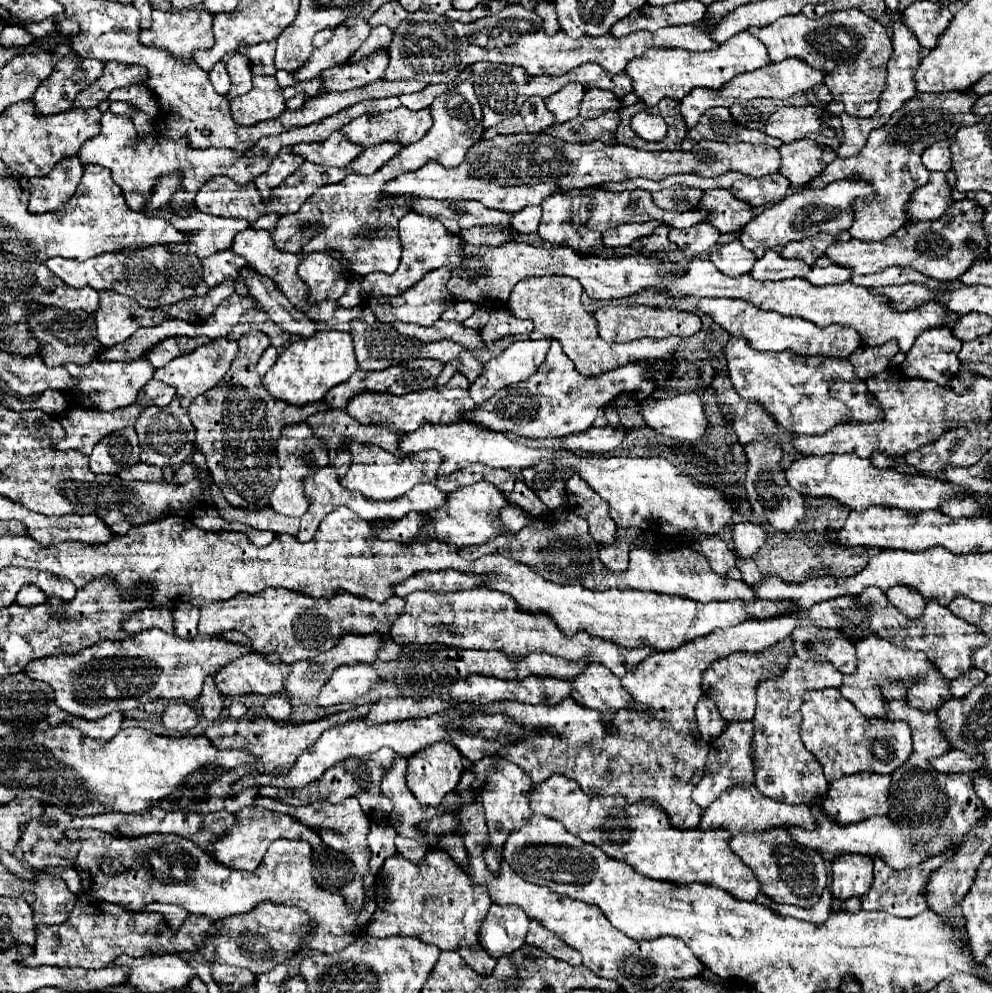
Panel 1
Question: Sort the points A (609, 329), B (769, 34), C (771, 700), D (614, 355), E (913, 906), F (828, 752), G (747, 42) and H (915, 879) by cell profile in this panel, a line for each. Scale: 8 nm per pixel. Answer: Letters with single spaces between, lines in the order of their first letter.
A
B
C
D
E H
F
G

